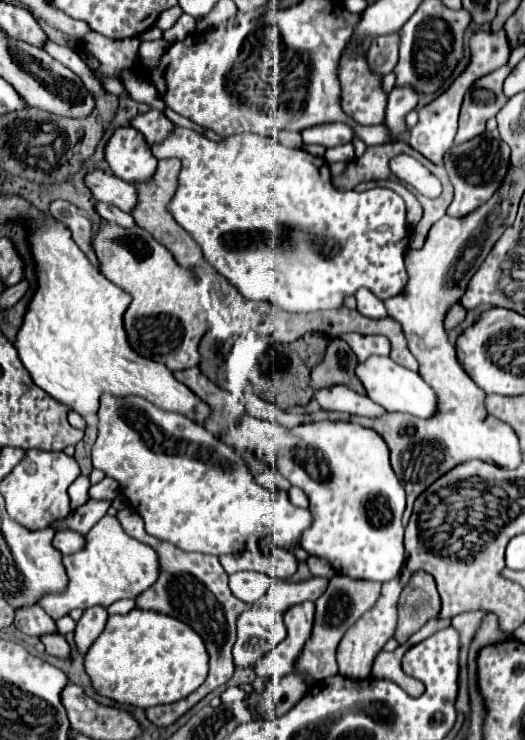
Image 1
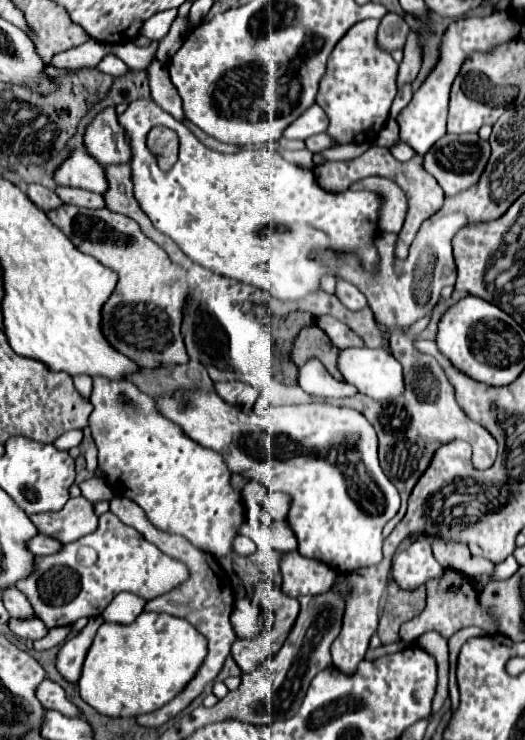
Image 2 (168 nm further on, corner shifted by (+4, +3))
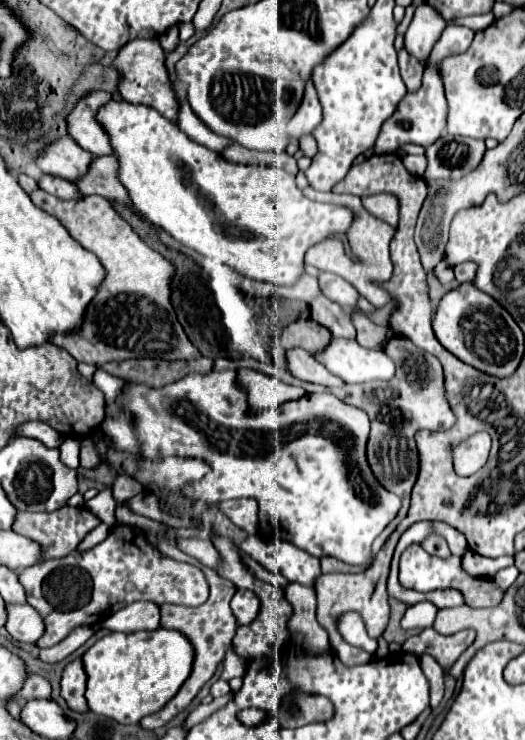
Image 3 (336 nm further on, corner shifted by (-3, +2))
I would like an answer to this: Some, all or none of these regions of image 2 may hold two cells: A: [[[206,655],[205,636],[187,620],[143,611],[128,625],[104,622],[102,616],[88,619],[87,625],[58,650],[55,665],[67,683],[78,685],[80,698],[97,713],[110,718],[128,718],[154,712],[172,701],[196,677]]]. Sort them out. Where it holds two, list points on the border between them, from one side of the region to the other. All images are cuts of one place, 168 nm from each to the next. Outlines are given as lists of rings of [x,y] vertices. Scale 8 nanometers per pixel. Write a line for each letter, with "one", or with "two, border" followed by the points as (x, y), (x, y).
A: two, border (104, 622), (96, 630), (85, 654), (80, 677), (77, 680), (78, 684)

